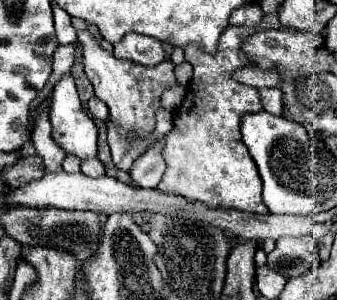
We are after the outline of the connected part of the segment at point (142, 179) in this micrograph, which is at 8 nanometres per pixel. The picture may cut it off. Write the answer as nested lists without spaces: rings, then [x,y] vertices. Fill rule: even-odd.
[[[160,137],[142,153],[142,157],[134,161],[130,169],[130,177],[134,185],[144,187],[144,189],[154,189],[160,183],[166,169],[166,161],[162,157],[164,143],[166,143],[166,137]]]

